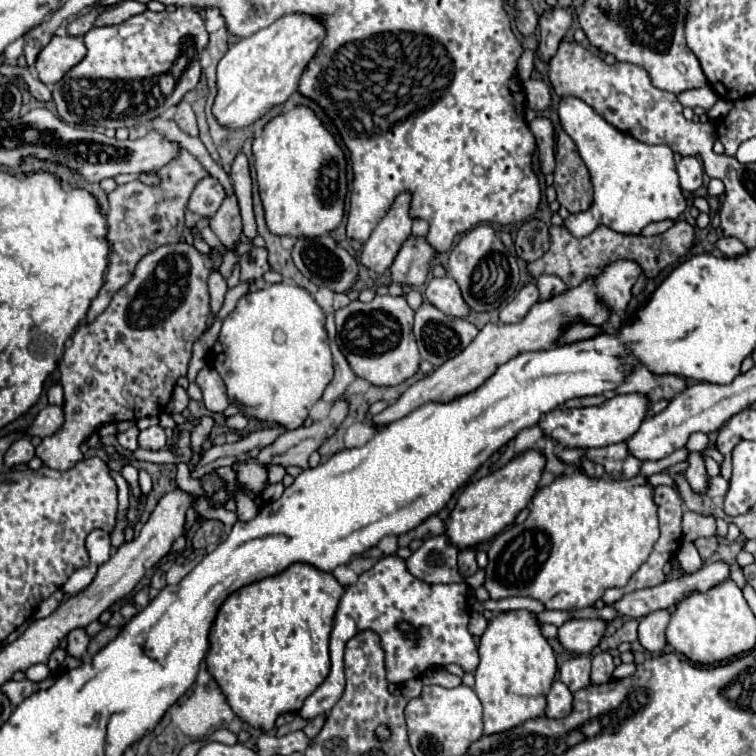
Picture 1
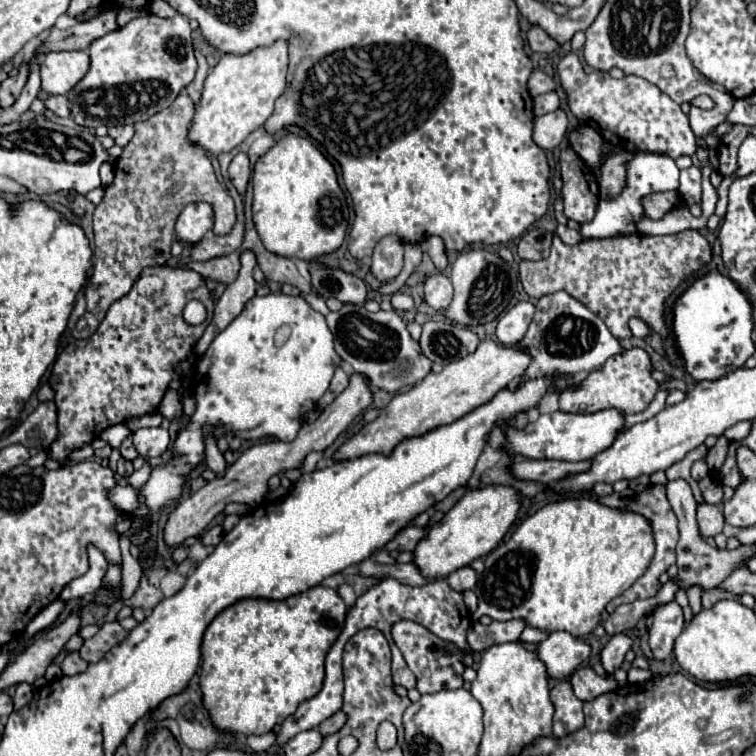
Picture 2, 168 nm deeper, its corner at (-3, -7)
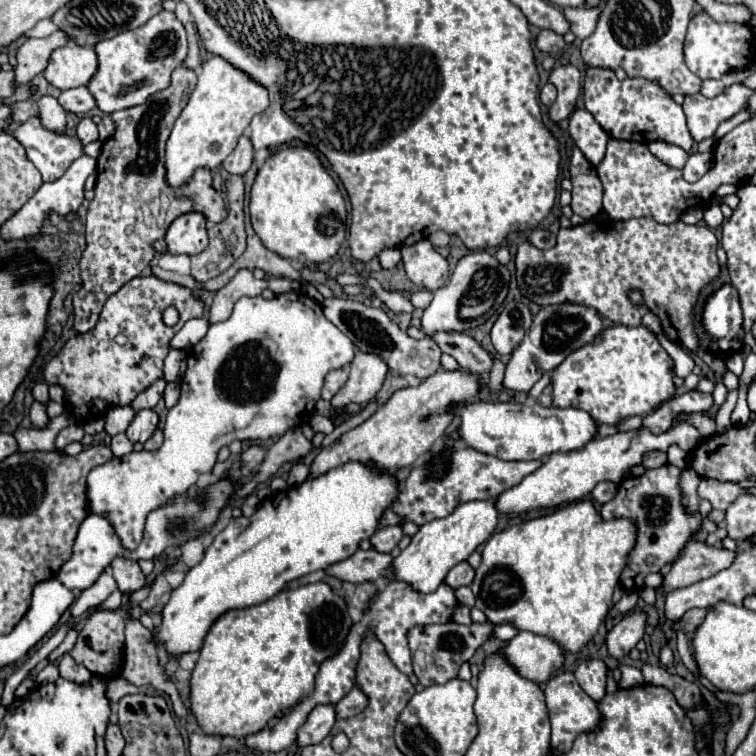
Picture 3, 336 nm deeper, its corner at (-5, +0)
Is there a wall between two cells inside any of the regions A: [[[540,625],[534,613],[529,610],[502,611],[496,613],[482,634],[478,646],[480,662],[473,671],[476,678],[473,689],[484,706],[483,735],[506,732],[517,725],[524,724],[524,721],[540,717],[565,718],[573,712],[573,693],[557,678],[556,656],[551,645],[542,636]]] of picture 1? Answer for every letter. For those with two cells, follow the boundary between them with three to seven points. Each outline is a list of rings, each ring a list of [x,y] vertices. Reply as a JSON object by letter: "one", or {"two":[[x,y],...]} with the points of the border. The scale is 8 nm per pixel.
{"A":{"two":[[556,676],[552,680],[546,695],[545,716]]}}

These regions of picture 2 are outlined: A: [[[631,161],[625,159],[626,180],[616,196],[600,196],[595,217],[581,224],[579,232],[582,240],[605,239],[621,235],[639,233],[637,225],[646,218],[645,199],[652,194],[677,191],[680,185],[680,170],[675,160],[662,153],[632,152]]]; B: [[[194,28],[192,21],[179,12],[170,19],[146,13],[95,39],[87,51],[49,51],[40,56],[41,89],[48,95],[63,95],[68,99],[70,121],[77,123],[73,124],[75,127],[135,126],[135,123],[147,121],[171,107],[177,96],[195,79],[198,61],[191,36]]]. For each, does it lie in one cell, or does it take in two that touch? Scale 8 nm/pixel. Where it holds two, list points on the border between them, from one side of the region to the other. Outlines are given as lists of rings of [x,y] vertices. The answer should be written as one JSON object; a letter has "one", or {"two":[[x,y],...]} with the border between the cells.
{"A":"one","B":{"two":[[87,51],[89,57],[88,69],[63,95]]}}

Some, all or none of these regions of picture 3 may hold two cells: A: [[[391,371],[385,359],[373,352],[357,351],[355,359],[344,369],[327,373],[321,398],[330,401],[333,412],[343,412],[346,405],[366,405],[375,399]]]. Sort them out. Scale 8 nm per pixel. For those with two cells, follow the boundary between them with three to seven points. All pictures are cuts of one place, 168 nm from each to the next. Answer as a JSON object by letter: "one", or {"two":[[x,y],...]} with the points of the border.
{"A":{"two":[[347,368],[347,379],[330,401]]}}

